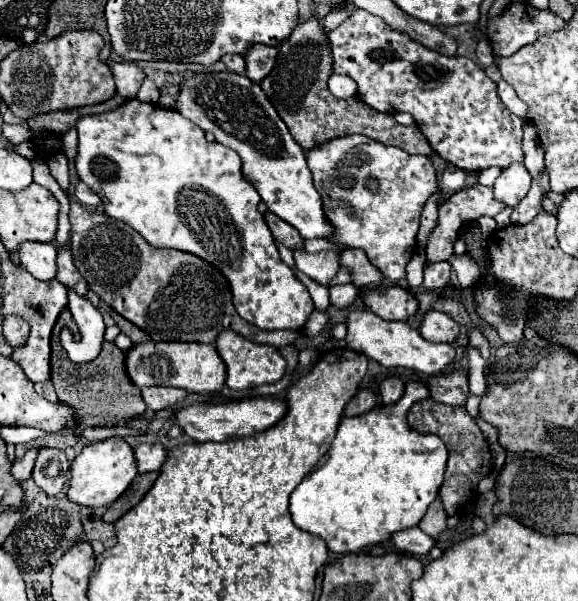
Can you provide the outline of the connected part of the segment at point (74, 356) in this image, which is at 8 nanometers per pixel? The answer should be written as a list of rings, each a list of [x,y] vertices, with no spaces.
[[[72,290],[68,294],[68,298],[70,298],[68,308],[72,312],[72,318],[74,318],[82,338],[76,341],[72,332],[61,331],[60,343],[68,352],[70,360],[74,360],[78,364],[84,364],[84,362],[94,360],[100,354],[106,326],[104,326],[102,314],[88,302],[88,298],[82,298]]]

